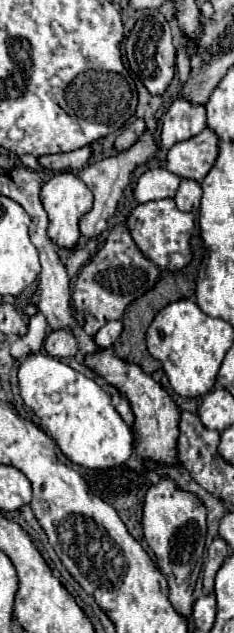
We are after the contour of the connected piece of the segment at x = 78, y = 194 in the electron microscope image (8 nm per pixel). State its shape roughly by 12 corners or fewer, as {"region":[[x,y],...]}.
{"region":[[74,173],[42,185],[48,235],[70,249],[92,191]]}

